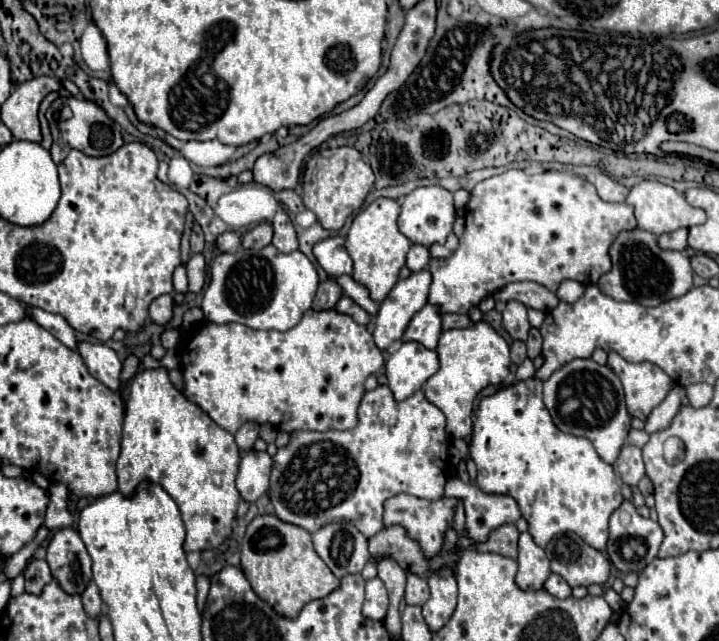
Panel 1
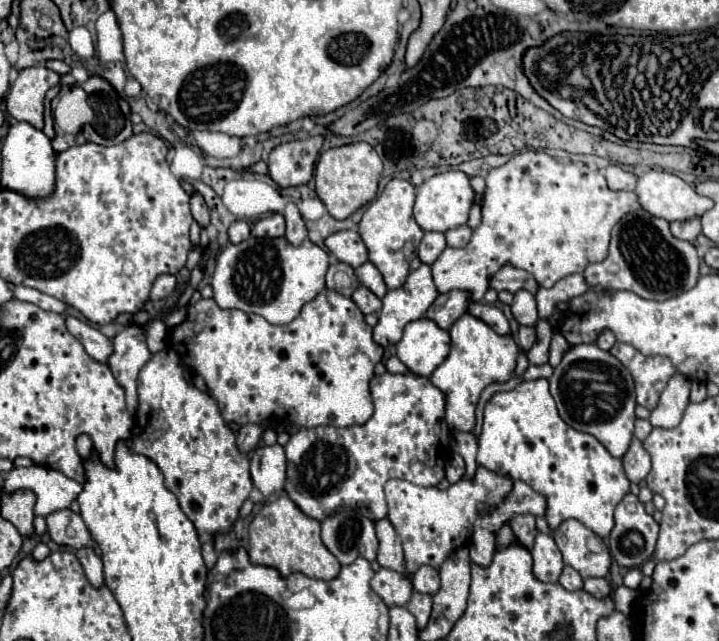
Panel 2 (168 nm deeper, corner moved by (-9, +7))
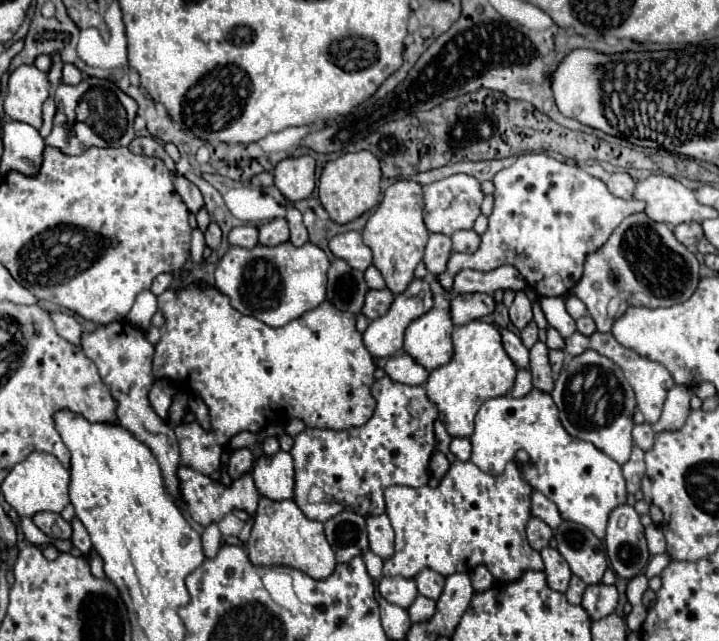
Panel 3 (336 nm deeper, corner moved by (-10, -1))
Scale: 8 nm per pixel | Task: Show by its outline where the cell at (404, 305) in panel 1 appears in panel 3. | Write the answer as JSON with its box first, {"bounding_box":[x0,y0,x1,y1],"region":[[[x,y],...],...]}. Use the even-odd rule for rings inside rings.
{"bounding_box":[362,279,434,357],"region":[[[414,279],[404,293],[400,293],[400,295],[394,297],[394,301],[392,301],[390,309],[386,311],[386,315],[374,319],[374,321],[368,325],[368,329],[366,329],[364,337],[362,337],[366,349],[368,349],[374,357],[390,357],[390,355],[400,353],[406,327],[408,327],[414,319],[418,319],[418,317],[422,317],[424,313],[428,313],[432,307],[434,307],[434,297],[432,297],[430,283],[428,283],[426,279]]]}

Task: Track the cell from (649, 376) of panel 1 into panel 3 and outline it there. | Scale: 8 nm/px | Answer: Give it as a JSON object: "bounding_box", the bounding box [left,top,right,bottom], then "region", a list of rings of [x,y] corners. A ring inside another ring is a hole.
{"bounding_box":[566,333,674,425],"region":[[[574,333],[570,339],[566,339],[566,353],[578,355],[578,353],[582,353],[586,349],[594,349],[594,351],[602,353],[604,357],[612,359],[624,371],[626,379],[630,381],[630,385],[632,385],[632,389],[636,393],[636,403],[638,403],[638,409],[642,411],[646,423],[650,423],[650,425],[656,423],[658,417],[662,415],[662,405],[664,405],[666,393],[674,387],[674,379],[672,379],[670,371],[664,365],[660,365],[656,361],[650,361],[650,359],[642,359],[636,351],[622,347],[610,333],[594,333],[594,337],[582,337],[580,333]]]}

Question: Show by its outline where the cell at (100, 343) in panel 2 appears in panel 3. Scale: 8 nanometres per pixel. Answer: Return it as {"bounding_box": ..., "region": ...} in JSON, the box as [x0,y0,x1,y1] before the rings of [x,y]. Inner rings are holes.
{"bounding_box":[52,313,84,347],"region":[[[52,313],[52,321],[54,321],[56,331],[58,331],[58,335],[62,339],[66,339],[68,343],[80,347],[84,329],[80,327],[80,323],[72,315],[68,315],[68,313]]]}

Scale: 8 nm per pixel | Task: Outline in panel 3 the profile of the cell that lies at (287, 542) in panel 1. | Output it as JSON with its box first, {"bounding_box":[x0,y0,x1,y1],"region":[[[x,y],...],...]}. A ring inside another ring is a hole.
{"bounding_box":[248,497,336,581],"region":[[[266,497],[260,499],[258,511],[254,517],[254,527],[248,541],[248,555],[254,565],[292,567],[310,575],[316,581],[328,579],[336,569],[334,551],[330,549],[324,537],[322,523],[306,519],[292,499],[286,499],[286,501],[272,501]]]}

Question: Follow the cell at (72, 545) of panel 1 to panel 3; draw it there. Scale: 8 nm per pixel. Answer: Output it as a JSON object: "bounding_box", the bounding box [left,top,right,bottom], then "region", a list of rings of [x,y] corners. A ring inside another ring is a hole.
{"bounding_box":[32,513,72,539],"region":[[[38,513],[32,519],[48,537],[54,539],[72,539],[72,525],[62,519],[58,513]]]}

